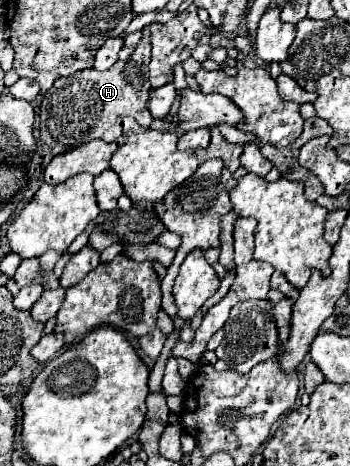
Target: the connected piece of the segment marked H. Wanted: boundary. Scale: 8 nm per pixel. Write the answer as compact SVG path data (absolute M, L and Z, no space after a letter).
M144 27L144 37L136 45L136 53L126 59L114 63L108 71L96 69L82 69L70 77L58 79L52 89L44 95L40 105L40 137L52 149L54 155L66 153L82 143L92 139L116 141L122 135L118 125L118 117L130 115L142 127L152 123L152 115L148 111L150 101L150 81L146 79L150 63L150 41L148 41L148 27Z

